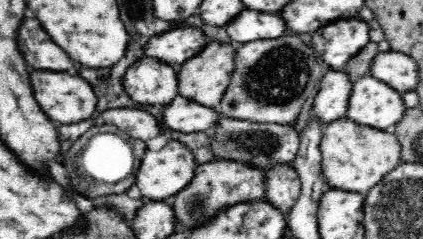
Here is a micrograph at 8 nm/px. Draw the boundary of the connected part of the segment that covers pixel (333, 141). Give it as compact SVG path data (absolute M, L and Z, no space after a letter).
M340 119L321 130L321 171L330 188L364 195L389 174L401 160L401 143L391 130L381 130Z

